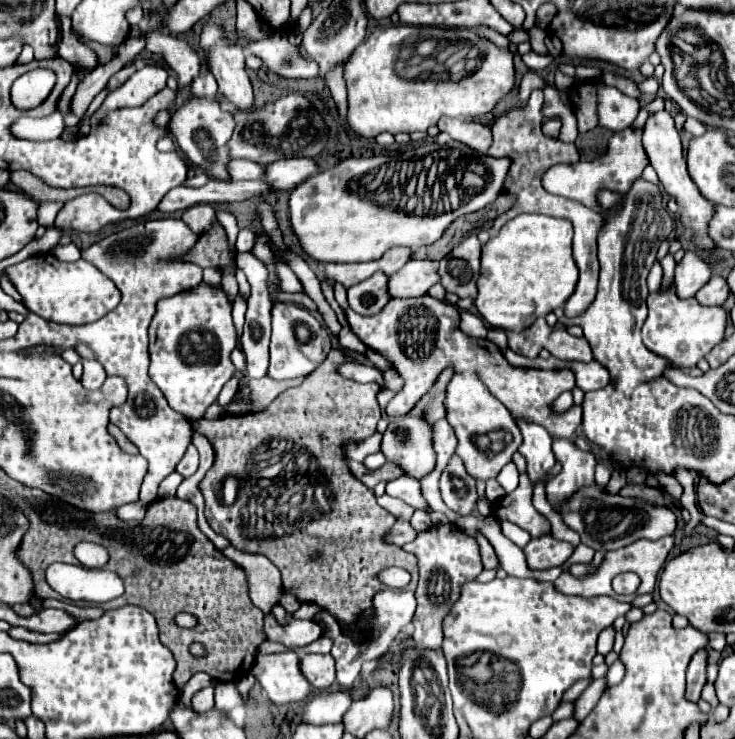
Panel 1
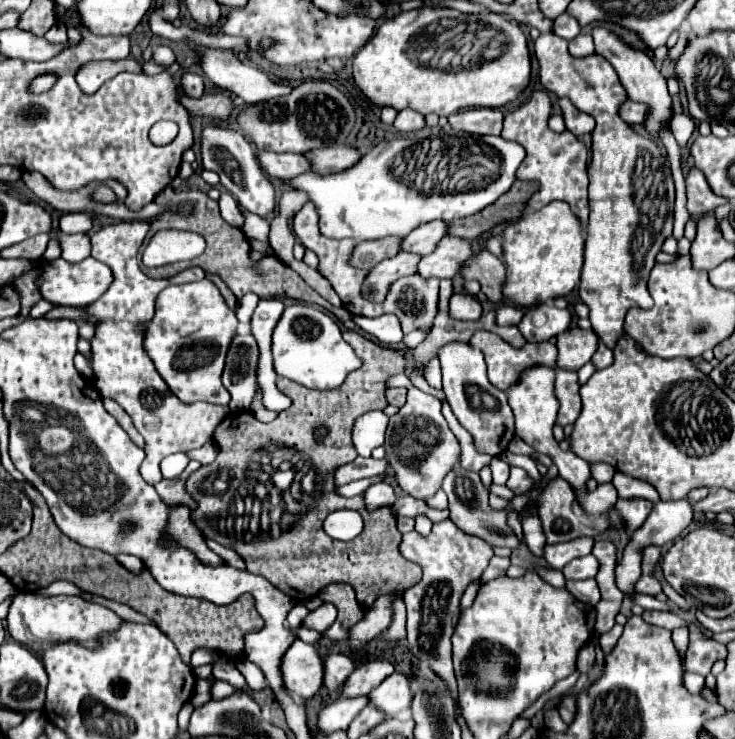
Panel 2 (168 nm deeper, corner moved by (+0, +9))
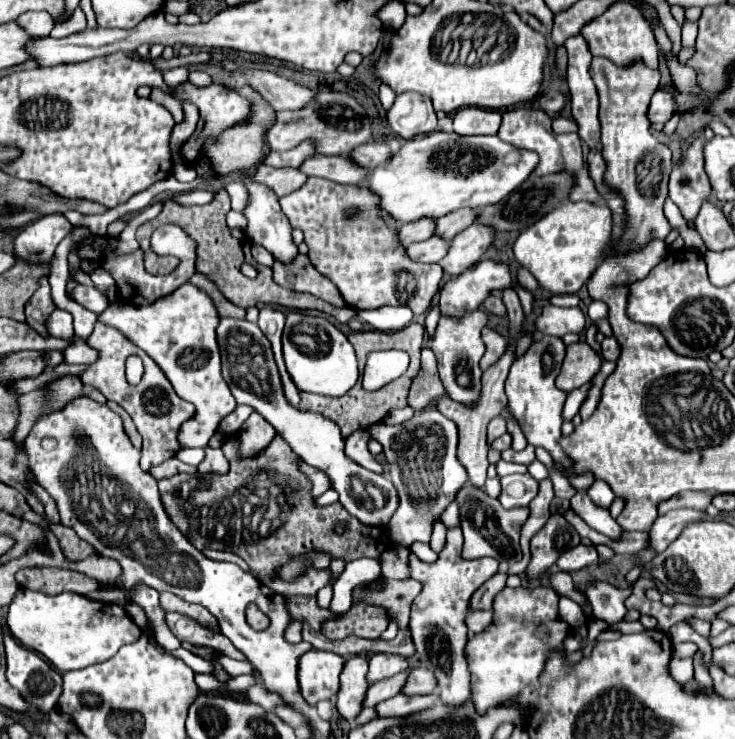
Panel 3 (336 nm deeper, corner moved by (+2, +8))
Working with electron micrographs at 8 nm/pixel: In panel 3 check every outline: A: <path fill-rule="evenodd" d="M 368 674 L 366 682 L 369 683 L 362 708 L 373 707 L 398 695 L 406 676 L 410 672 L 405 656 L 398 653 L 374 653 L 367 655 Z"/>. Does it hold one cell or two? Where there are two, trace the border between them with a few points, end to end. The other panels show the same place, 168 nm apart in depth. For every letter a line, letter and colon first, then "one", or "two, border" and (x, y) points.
A: two, border (408, 667), (401, 673), (388, 678), (382, 678), (370, 685)

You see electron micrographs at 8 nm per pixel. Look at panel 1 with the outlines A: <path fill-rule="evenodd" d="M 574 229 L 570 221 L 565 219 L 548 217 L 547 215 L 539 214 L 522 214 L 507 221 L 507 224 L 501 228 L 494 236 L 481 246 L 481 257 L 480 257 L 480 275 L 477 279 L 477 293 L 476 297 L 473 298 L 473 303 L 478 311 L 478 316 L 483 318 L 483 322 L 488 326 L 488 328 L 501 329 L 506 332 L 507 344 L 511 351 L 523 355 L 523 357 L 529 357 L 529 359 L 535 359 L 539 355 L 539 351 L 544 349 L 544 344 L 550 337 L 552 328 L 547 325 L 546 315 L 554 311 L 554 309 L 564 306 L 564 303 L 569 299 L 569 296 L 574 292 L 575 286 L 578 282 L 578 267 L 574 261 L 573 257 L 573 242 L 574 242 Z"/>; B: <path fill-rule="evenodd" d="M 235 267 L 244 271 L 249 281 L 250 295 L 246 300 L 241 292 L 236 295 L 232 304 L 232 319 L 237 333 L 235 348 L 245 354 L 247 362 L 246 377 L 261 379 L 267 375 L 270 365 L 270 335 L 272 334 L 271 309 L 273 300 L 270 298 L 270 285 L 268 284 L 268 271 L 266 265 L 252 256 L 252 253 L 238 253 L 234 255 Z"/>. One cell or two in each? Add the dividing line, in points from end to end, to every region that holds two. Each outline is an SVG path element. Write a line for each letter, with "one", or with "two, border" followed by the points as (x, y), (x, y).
A: two, border (544, 318), (539, 316), (529, 326), (518, 332), (506, 332)
B: two, border (246, 300), (244, 324), (240, 335), (241, 352)

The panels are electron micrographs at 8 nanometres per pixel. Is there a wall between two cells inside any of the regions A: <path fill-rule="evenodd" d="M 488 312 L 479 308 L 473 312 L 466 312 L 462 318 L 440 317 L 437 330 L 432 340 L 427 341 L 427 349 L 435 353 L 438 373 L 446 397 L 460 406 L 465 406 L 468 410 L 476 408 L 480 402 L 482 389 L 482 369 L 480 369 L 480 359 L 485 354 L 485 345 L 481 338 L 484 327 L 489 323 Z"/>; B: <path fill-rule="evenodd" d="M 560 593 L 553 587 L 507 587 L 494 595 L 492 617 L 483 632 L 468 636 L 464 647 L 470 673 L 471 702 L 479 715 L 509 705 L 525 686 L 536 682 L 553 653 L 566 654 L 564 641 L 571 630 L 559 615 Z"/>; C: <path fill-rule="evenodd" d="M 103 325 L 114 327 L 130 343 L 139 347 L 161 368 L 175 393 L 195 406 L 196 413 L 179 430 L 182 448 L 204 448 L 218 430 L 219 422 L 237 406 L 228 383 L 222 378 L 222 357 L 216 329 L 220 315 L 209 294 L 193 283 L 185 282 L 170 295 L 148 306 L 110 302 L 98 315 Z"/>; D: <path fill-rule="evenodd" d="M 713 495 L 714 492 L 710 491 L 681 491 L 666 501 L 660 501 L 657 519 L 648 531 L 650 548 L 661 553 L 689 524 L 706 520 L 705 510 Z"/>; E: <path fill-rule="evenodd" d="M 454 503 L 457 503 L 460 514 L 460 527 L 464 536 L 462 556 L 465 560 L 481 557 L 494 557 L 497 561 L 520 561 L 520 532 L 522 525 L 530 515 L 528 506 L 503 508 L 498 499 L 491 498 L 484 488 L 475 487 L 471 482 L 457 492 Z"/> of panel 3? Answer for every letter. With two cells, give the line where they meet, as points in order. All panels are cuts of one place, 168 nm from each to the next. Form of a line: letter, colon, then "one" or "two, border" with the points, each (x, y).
A: one
B: one
C: one
D: two, border (704, 511), (682, 506), (668, 510), (658, 516)
E: one

